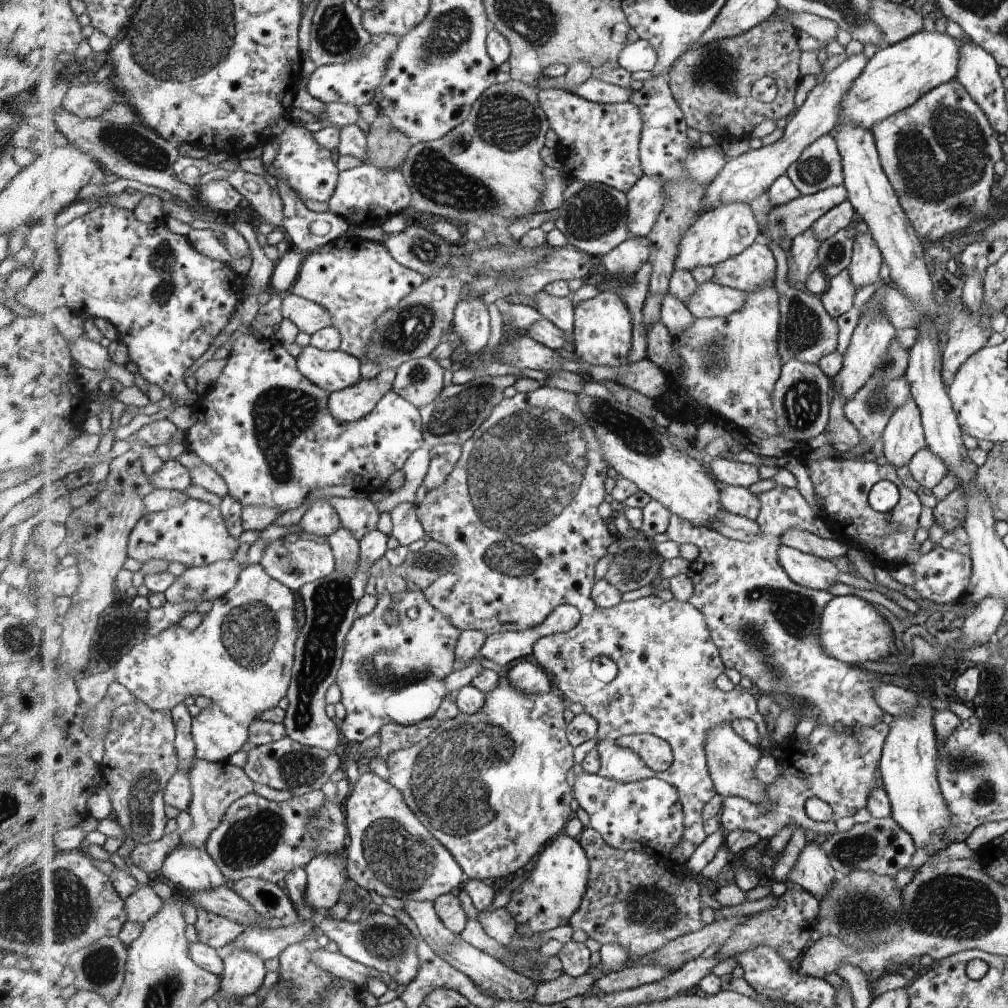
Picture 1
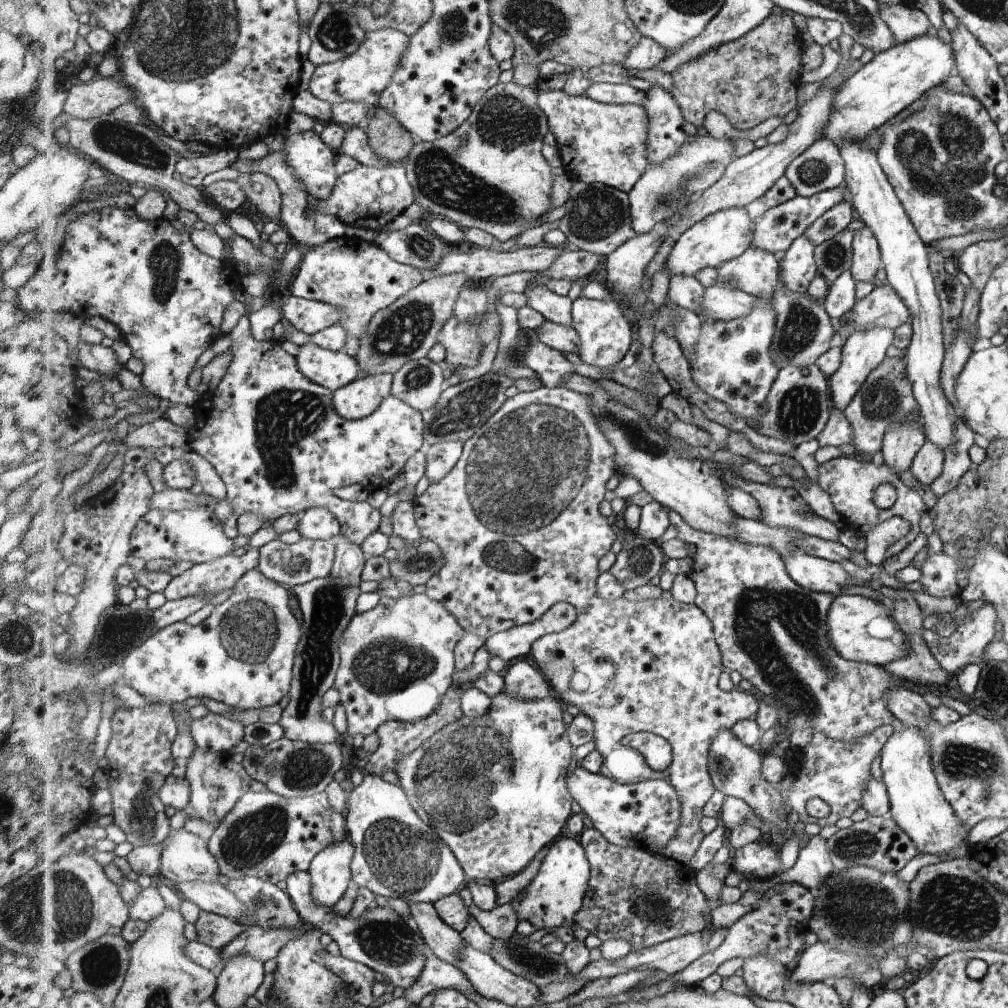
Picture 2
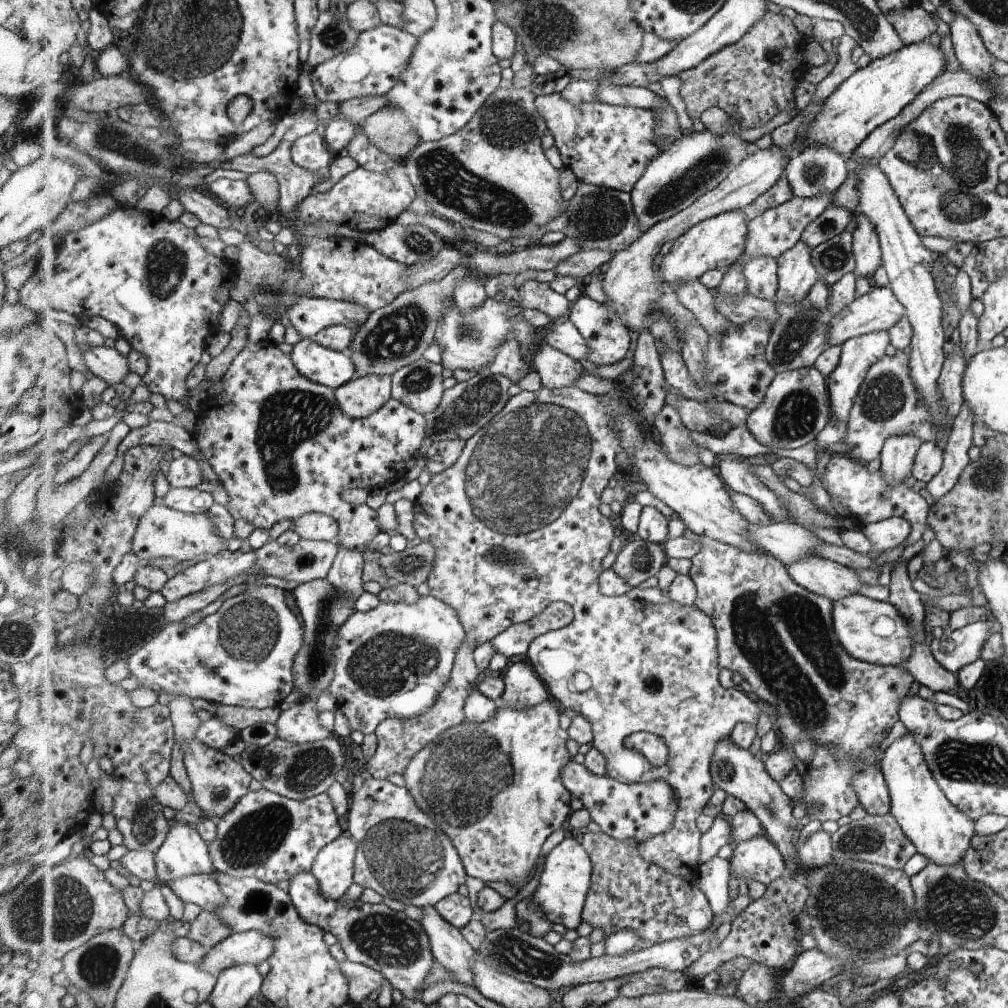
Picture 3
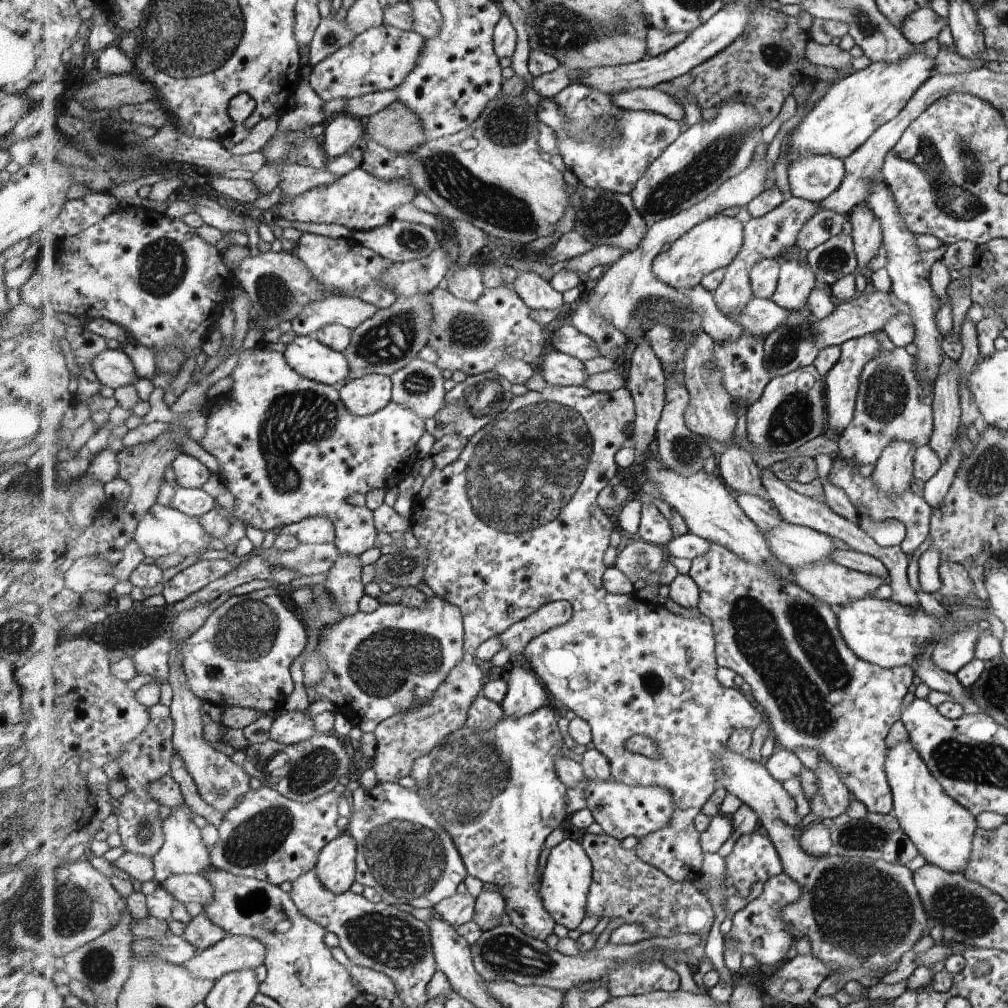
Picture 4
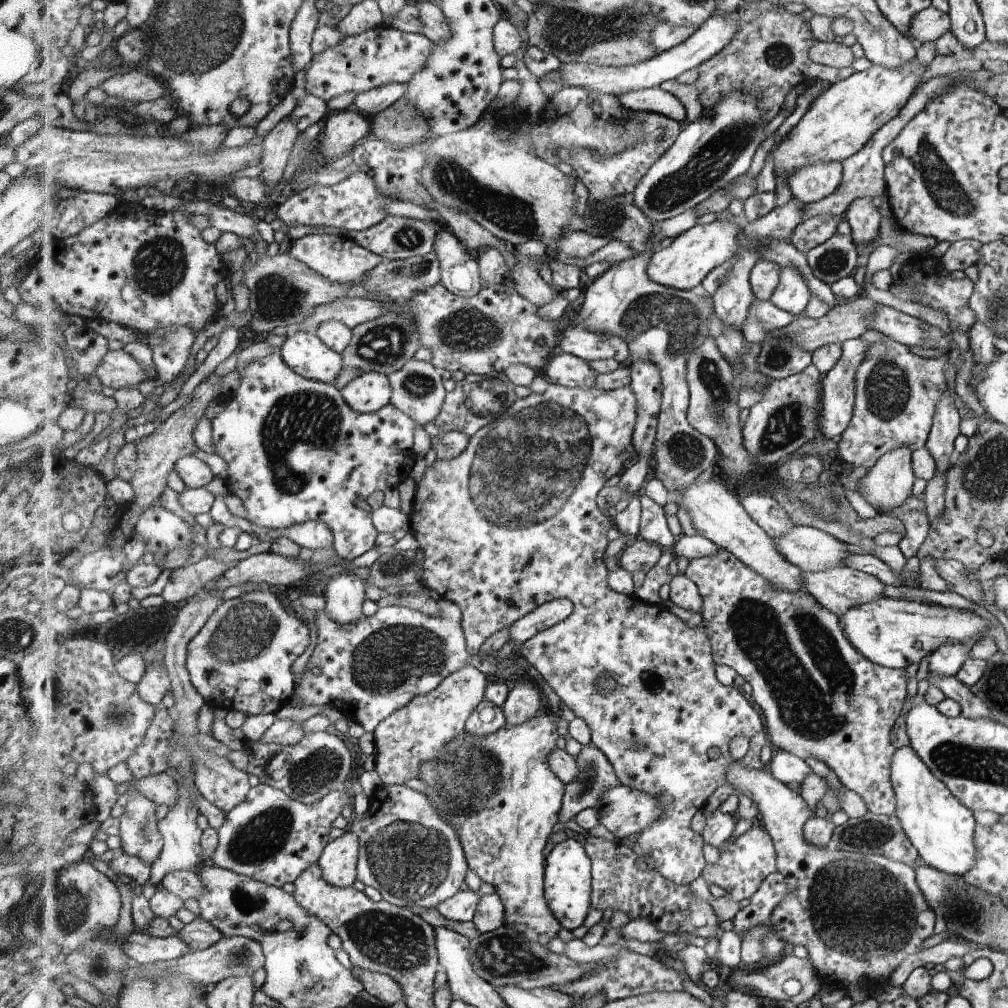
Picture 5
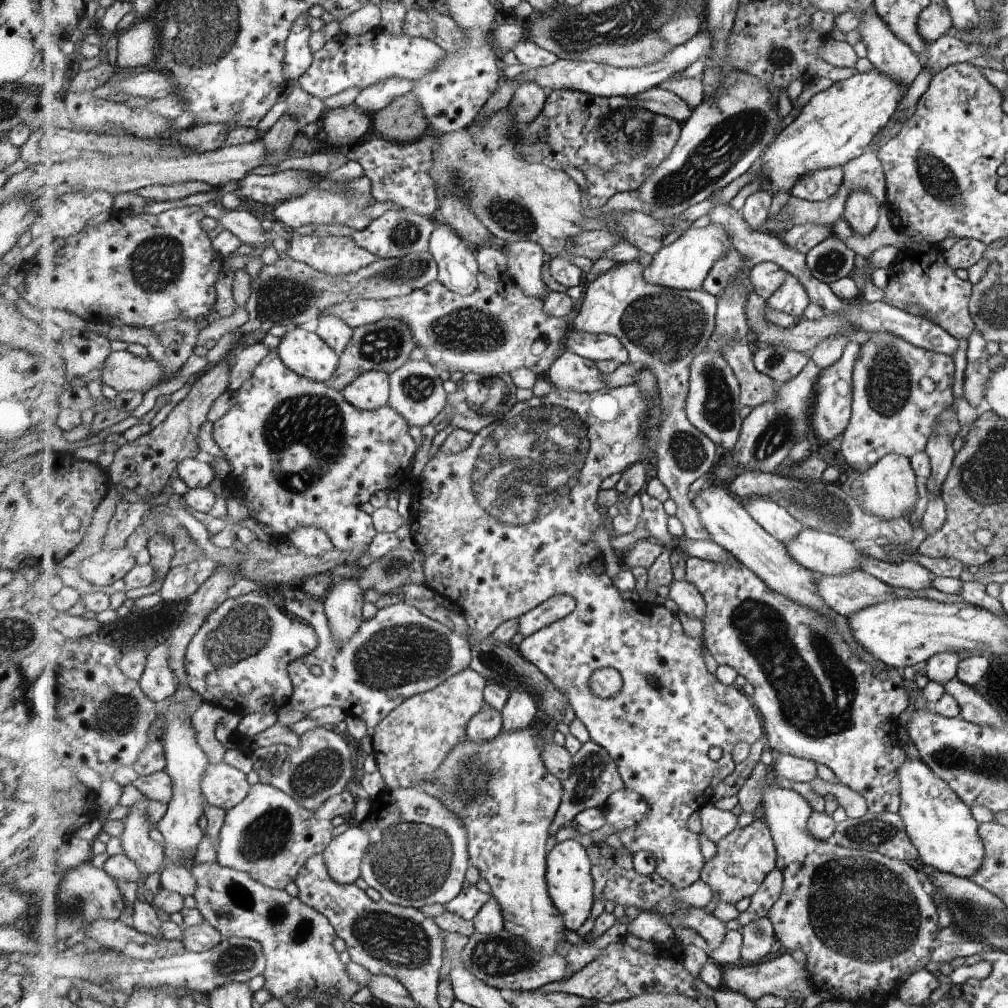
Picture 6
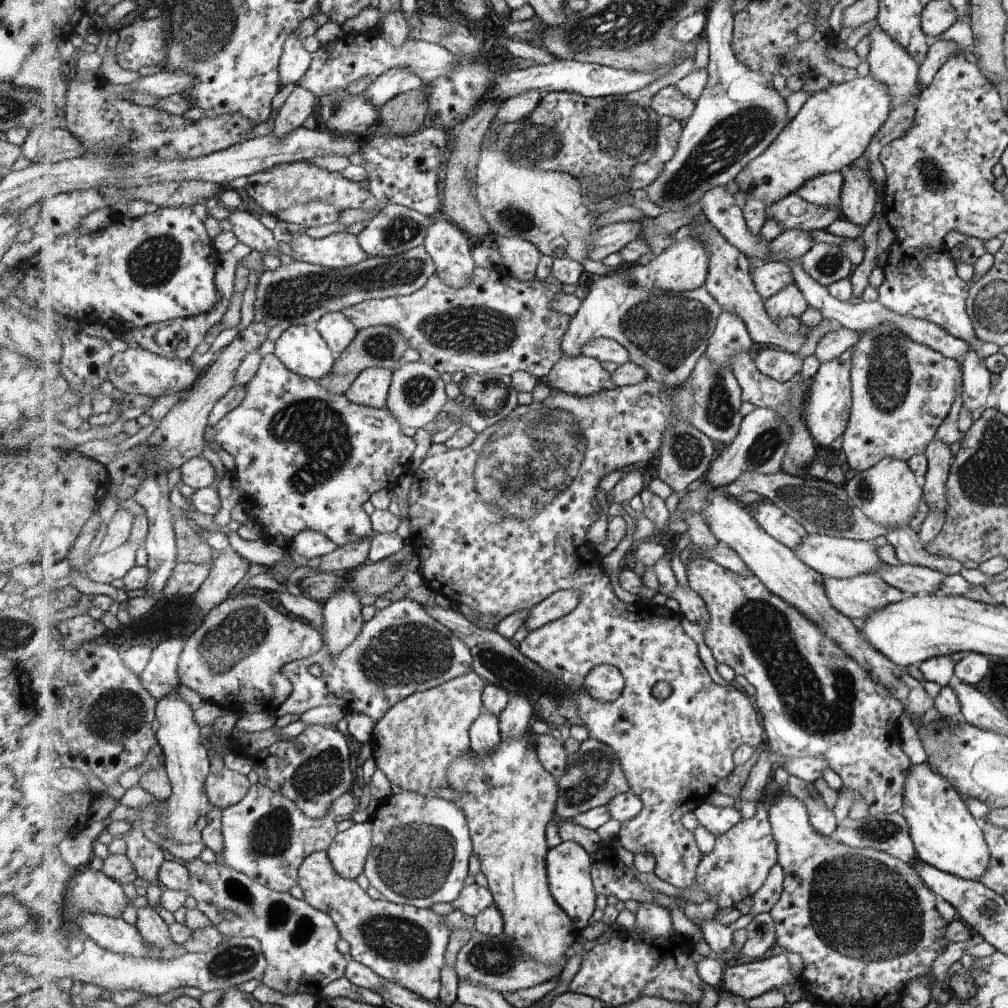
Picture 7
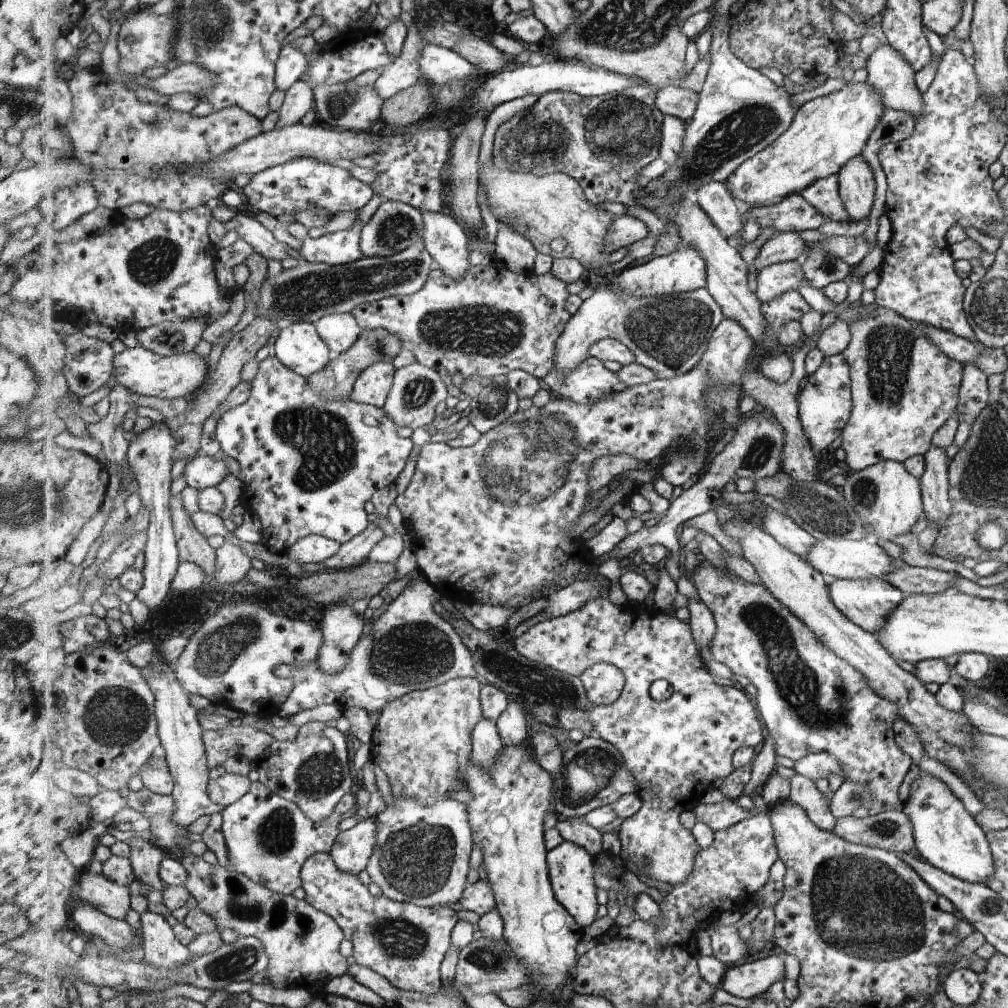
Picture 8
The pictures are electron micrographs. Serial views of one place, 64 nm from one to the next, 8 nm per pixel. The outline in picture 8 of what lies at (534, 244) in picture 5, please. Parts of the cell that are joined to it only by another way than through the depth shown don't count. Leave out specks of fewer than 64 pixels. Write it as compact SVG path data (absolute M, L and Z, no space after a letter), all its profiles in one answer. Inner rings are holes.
M499 222L495 239L495 256L517 274L530 273L538 250L535 245L509 223Z

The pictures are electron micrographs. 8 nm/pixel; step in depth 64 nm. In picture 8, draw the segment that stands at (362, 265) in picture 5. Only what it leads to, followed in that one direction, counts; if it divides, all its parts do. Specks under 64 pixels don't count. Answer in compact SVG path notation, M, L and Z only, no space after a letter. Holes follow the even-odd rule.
M351 228L325 234L316 239L307 237L299 254L309 263L327 263L328 265L346 265L364 257L360 247L362 234L360 229Z

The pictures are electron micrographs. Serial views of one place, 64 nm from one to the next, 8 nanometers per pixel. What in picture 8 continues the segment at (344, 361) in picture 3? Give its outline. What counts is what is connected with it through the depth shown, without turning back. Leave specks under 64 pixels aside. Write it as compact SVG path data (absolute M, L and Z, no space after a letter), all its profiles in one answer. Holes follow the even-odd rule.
M309 321L294 322L281 329L272 353L306 379L326 369L334 357L321 338L316 323Z

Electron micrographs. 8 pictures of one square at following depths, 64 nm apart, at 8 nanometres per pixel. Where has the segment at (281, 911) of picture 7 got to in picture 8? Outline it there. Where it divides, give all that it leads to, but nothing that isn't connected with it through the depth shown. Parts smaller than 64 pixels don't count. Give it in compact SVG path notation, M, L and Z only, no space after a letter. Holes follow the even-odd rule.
M141 788L139 792L130 792L137 800L144 800L143 816L149 821L149 831L153 840L153 844L157 847L168 850L171 854L176 855L179 860L186 866L188 879L185 886L196 899L199 907L208 912L218 922L219 930L233 929L236 930L241 937L258 938L267 949L270 956L270 965L268 966L268 977L272 982L271 986L275 988L314 988L318 992L322 992L334 978L343 976L348 973L350 964L347 964L347 958L339 952L341 942L345 940L345 934L342 927L331 915L317 910L311 906L306 899L298 900L295 896L286 895L274 890L268 886L253 882L248 876L239 874L234 868L225 868L221 863L209 864L203 860L203 856L195 856L191 854L191 825L180 825L175 819L174 814L178 812L176 798L173 794L161 794L147 789Z

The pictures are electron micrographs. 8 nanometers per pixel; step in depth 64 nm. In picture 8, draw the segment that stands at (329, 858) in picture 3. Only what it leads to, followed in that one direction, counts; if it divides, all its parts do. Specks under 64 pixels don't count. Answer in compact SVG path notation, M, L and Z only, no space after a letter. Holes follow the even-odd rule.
M367 817L339 833L330 853L342 871L357 875L366 870L378 846L378 830L377 818Z

